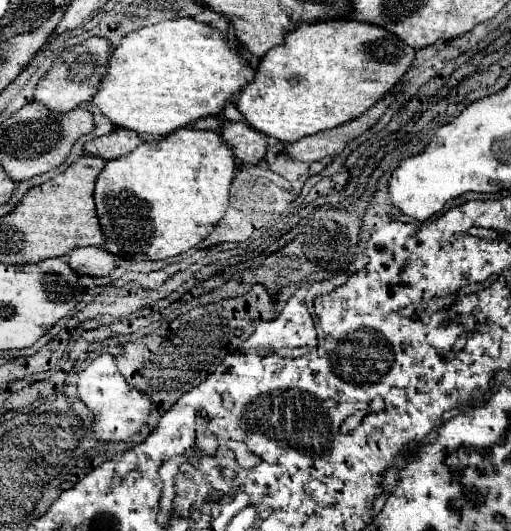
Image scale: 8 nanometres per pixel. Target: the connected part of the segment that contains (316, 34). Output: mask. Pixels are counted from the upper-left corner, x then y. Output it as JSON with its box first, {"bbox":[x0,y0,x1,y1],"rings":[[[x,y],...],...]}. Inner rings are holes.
{"bbox":[235,21,415,143],"rings":[[[325,21],[301,25],[285,37],[285,43],[281,47],[271,49],[261,59],[255,71],[255,81],[249,83],[245,91],[241,91],[235,105],[253,129],[269,137],[275,137],[283,143],[293,143],[301,137],[315,135],[319,131],[327,131],[361,117],[397,85],[397,81],[413,65],[413,57],[415,49],[411,49],[407,43],[403,43],[397,35],[389,33],[387,29],[371,23]]]}

